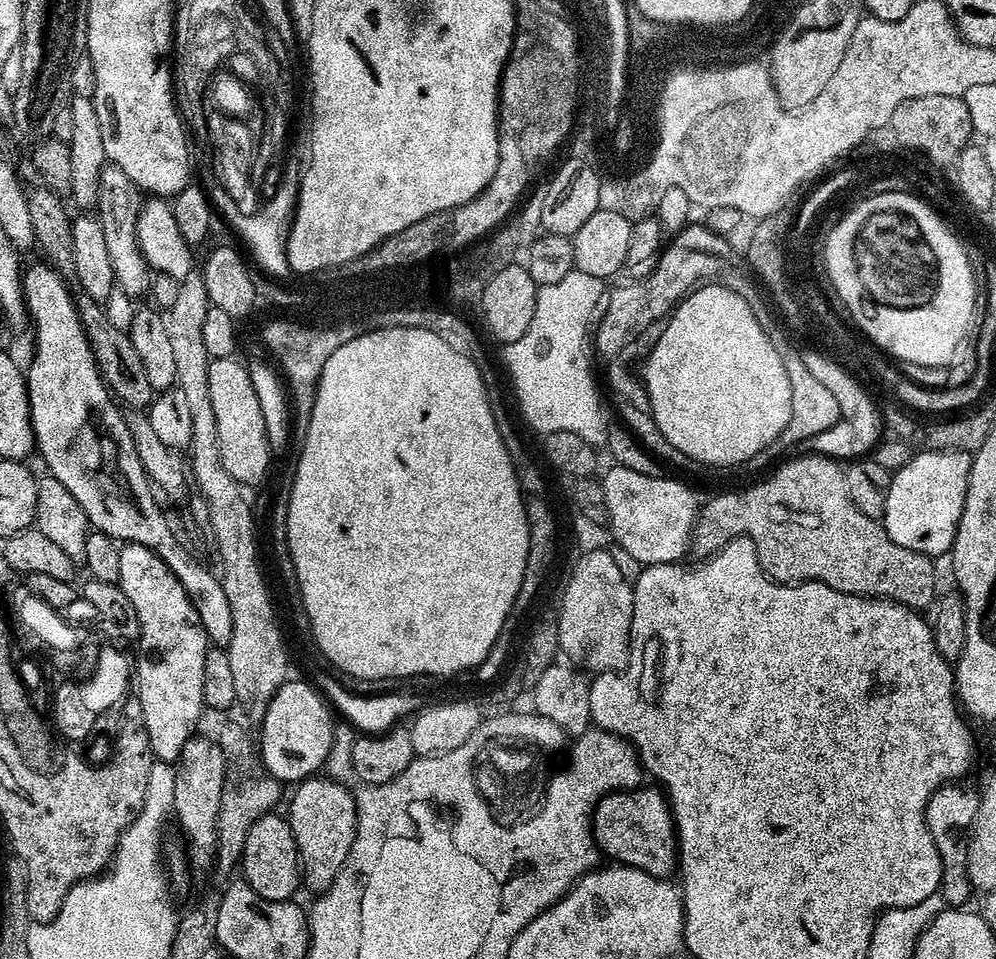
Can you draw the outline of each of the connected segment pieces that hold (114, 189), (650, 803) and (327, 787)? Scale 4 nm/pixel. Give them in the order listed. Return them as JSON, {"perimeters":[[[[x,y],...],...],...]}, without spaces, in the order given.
{"perimeters":[[[[111,162],[105,163],[94,208],[106,236],[107,253],[110,254],[115,287],[133,298],[139,298],[143,292],[145,295],[150,288],[150,269],[138,242],[138,218],[142,207],[140,196],[142,197],[141,189],[129,178],[126,170]]],[[[637,787],[635,790],[610,792],[596,803],[592,811],[592,836],[596,839],[597,848],[605,857],[613,856],[613,861],[629,868],[646,870],[646,874],[671,877],[678,868],[678,841],[676,838],[676,822],[672,818],[672,805],[668,803],[667,795],[659,787]]],[[[316,774],[295,785],[296,793],[288,804],[286,819],[300,853],[302,884],[312,894],[323,894],[332,887],[356,837],[356,798],[344,787],[341,781]]]]}

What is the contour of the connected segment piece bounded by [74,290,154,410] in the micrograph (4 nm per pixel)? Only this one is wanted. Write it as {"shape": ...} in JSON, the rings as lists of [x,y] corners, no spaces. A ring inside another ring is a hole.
{"shape":[[[81,290],[75,293],[74,299],[80,320],[88,335],[88,341],[92,346],[92,352],[95,354],[100,376],[107,384],[108,391],[125,409],[147,409],[154,399],[154,390],[150,386],[150,378],[146,378],[142,358],[138,358],[137,352],[134,351],[134,342],[130,342],[128,332],[118,330],[107,321],[105,305],[101,301],[95,300]]]}

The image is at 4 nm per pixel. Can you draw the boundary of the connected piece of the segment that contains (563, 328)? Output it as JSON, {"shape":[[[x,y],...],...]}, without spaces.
{"shape":[[[575,270],[566,274],[562,282],[539,285],[534,318],[530,318],[526,334],[503,349],[516,396],[520,399],[520,412],[525,422],[539,434],[578,434],[578,438],[593,446],[603,445],[608,439],[610,424],[604,421],[600,392],[596,389],[592,360],[588,357],[590,325],[605,299],[604,287],[606,281],[602,278]]]}

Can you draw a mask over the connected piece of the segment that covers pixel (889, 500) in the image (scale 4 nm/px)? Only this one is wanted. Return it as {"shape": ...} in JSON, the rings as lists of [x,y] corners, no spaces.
{"shape":[[[917,451],[913,455],[912,461],[906,466],[902,466],[902,470],[895,472],[892,478],[892,485],[888,491],[888,497],[886,498],[886,510],[882,517],[882,523],[884,529],[888,531],[888,536],[898,546],[906,546],[910,550],[914,550],[918,554],[923,556],[931,556],[933,558],[939,558],[940,555],[951,553],[952,543],[956,537],[956,531],[958,530],[958,522],[962,518],[962,510],[964,509],[964,503],[966,502],[966,490],[968,489],[968,479],[970,478],[970,470],[972,469],[972,456],[966,452],[934,452],[934,451]]]}

